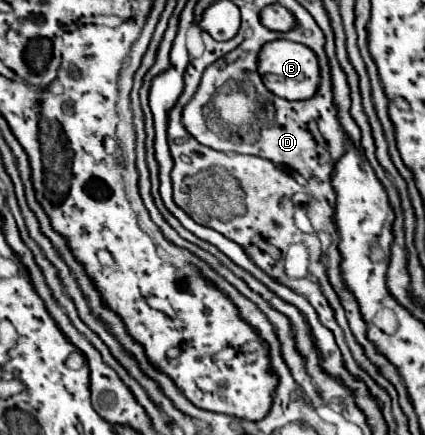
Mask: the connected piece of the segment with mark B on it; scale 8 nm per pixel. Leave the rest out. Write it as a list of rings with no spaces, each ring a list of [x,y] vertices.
[[[285,39],[271,41],[261,49],[259,73],[269,91],[273,91],[275,95],[289,99],[289,101],[311,99],[319,91],[319,83],[321,83],[321,69],[319,69],[317,55],[307,45],[295,43],[295,41],[285,41]]]

